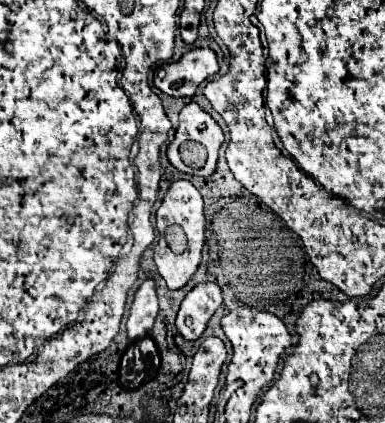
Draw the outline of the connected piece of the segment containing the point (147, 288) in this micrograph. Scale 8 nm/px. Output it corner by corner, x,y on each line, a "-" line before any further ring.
149,276
145,282
141,282
139,290
135,292
129,318
127,318
127,334
129,340
143,338
151,332
153,320
157,316
157,294
155,294
155,278

